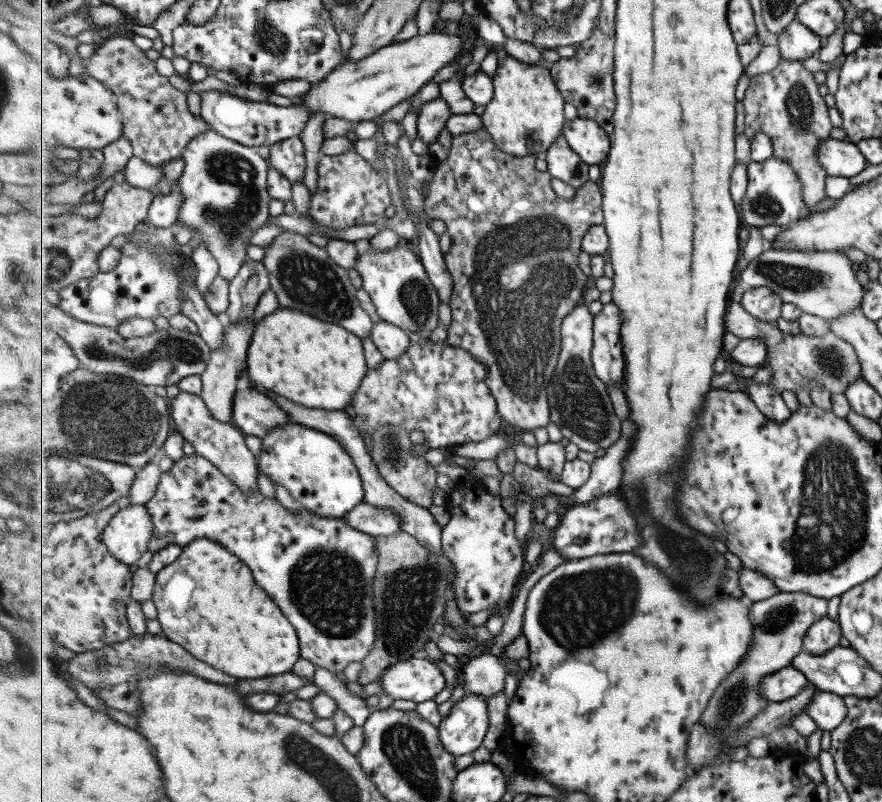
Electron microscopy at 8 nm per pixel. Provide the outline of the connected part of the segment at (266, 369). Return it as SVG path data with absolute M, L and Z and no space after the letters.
M280 307L257 322L246 364L254 385L324 411L345 411L370 371L360 336L295 308Z

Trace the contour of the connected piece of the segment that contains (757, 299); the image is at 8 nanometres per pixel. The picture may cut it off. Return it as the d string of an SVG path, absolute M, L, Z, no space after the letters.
M767 286L745 291L740 303L759 320L773 323L782 317L783 299Z

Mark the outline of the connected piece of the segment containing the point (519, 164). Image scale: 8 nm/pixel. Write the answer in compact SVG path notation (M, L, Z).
M485 128L475 132L466 132L454 135L449 155L437 168L435 175L429 182L427 197L425 198L426 215L429 219L441 220L446 225L446 231L451 237L453 246L448 253L444 254L445 262L454 280L454 291L450 303L452 319L448 328L446 341L453 348L464 348L470 352L481 364L486 366L486 383L496 396L498 409L502 418L511 426L519 427L523 431L533 431L536 428L545 428L551 422L550 398L548 387L555 378L556 368L560 352L562 351L562 324L566 316L574 311L574 308L582 303L585 286L589 286L589 275L585 276L579 268L579 254L581 254L581 240L592 227L604 225L603 195L600 181L587 181L581 188L576 189L575 196L571 199L562 198L555 194L551 188L552 174L541 172L536 167L538 156L518 157L505 152L492 139L489 131Z

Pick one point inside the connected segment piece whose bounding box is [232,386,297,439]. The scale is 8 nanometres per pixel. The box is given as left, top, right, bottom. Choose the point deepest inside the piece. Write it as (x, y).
(255, 414)

